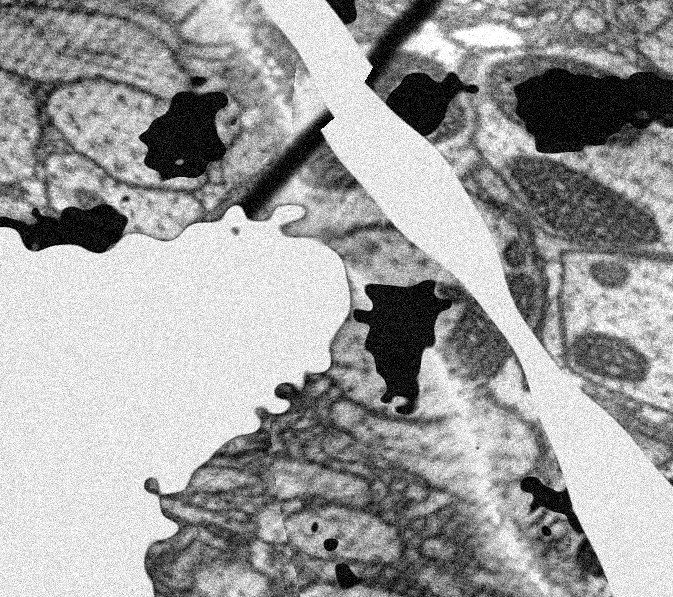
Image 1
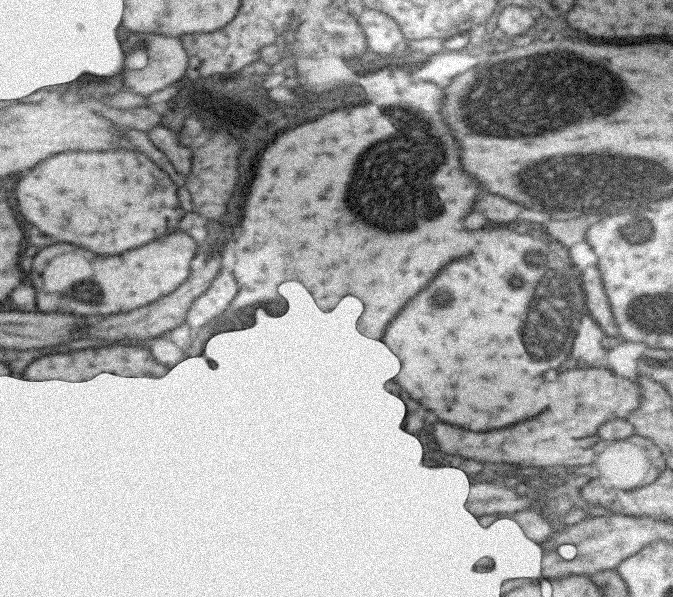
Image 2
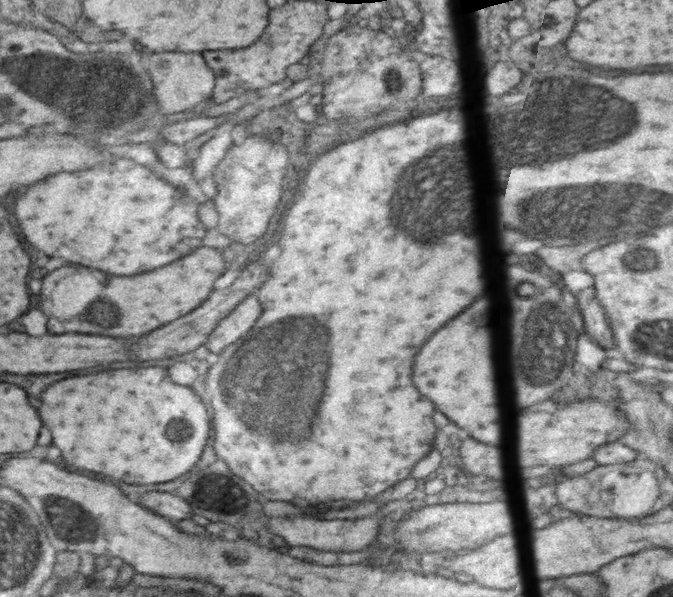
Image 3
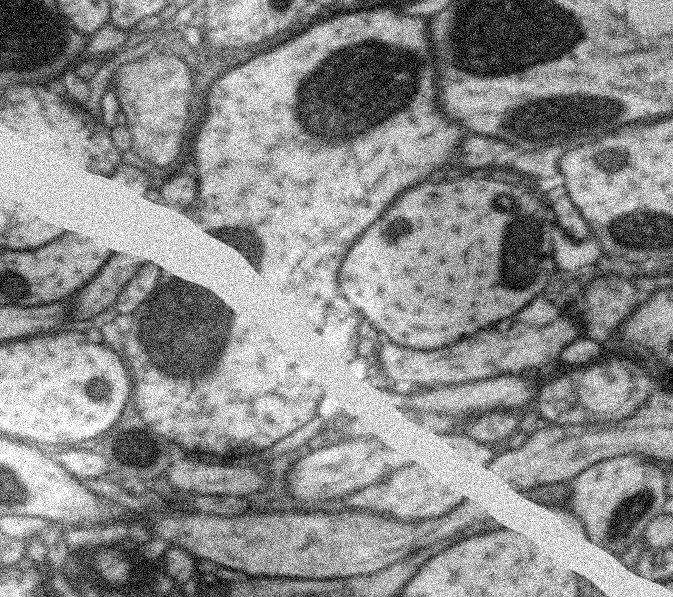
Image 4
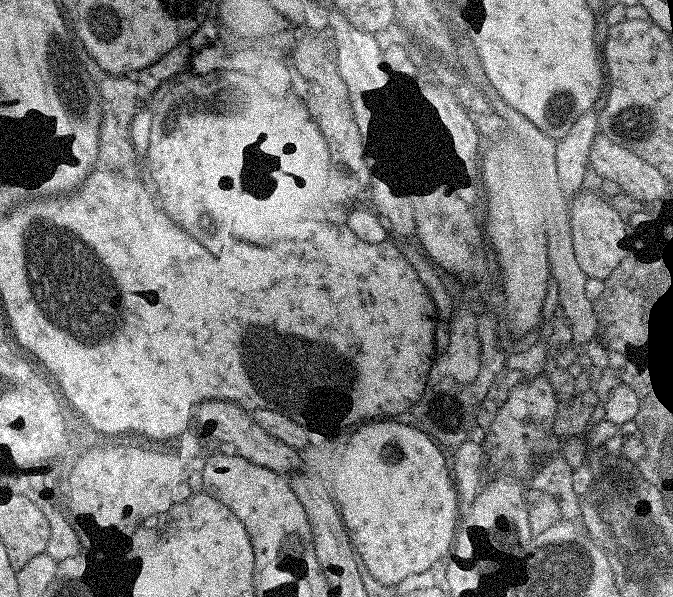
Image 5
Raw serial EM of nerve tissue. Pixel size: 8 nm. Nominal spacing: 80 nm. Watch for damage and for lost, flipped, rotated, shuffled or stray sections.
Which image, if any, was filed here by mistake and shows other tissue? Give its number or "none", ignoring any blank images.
none

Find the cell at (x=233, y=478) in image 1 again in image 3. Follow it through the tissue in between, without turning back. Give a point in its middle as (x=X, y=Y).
(x=340, y=535)

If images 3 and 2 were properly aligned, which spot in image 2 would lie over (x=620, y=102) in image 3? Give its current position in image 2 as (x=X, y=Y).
(x=619, y=74)

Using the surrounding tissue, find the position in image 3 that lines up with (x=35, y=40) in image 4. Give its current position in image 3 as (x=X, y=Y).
(x=125, y=104)

